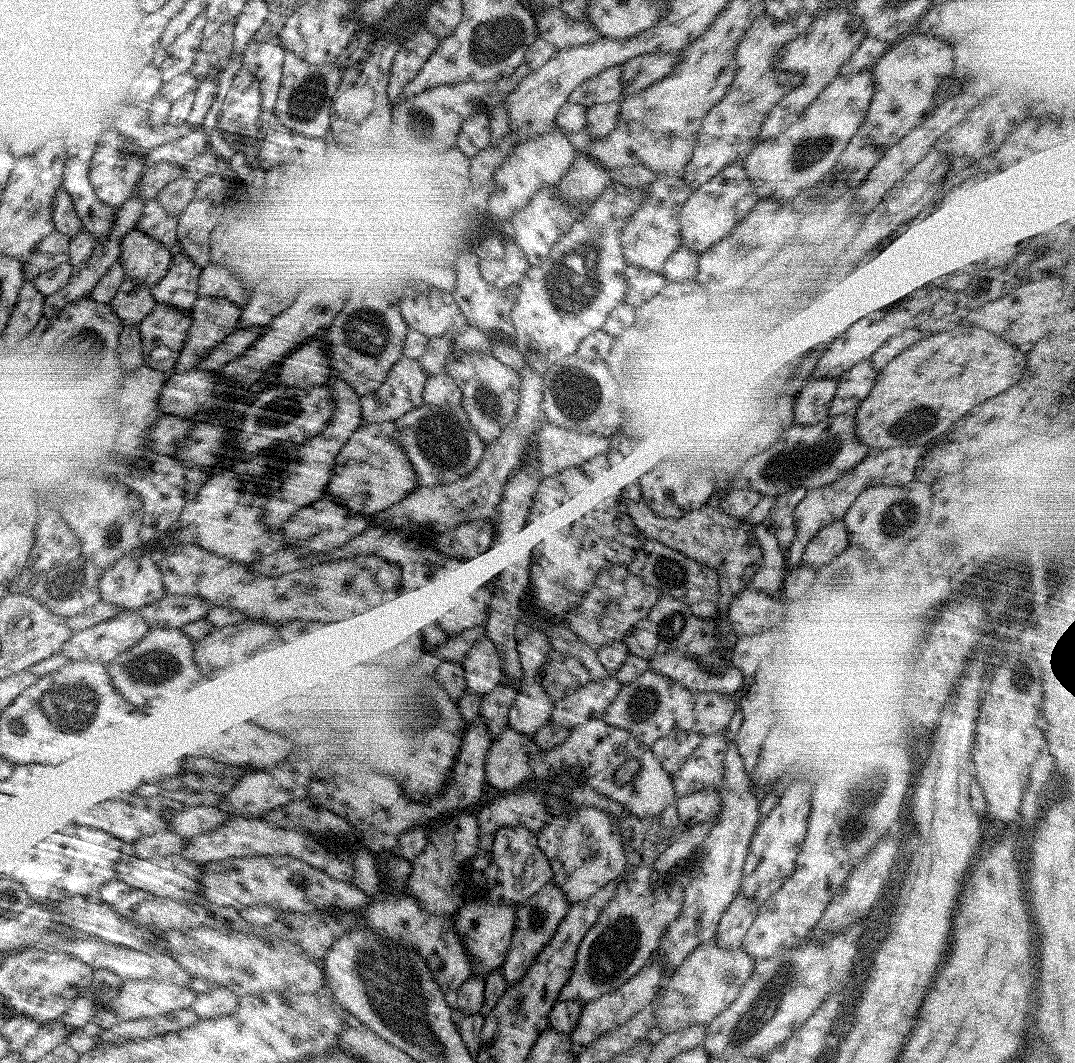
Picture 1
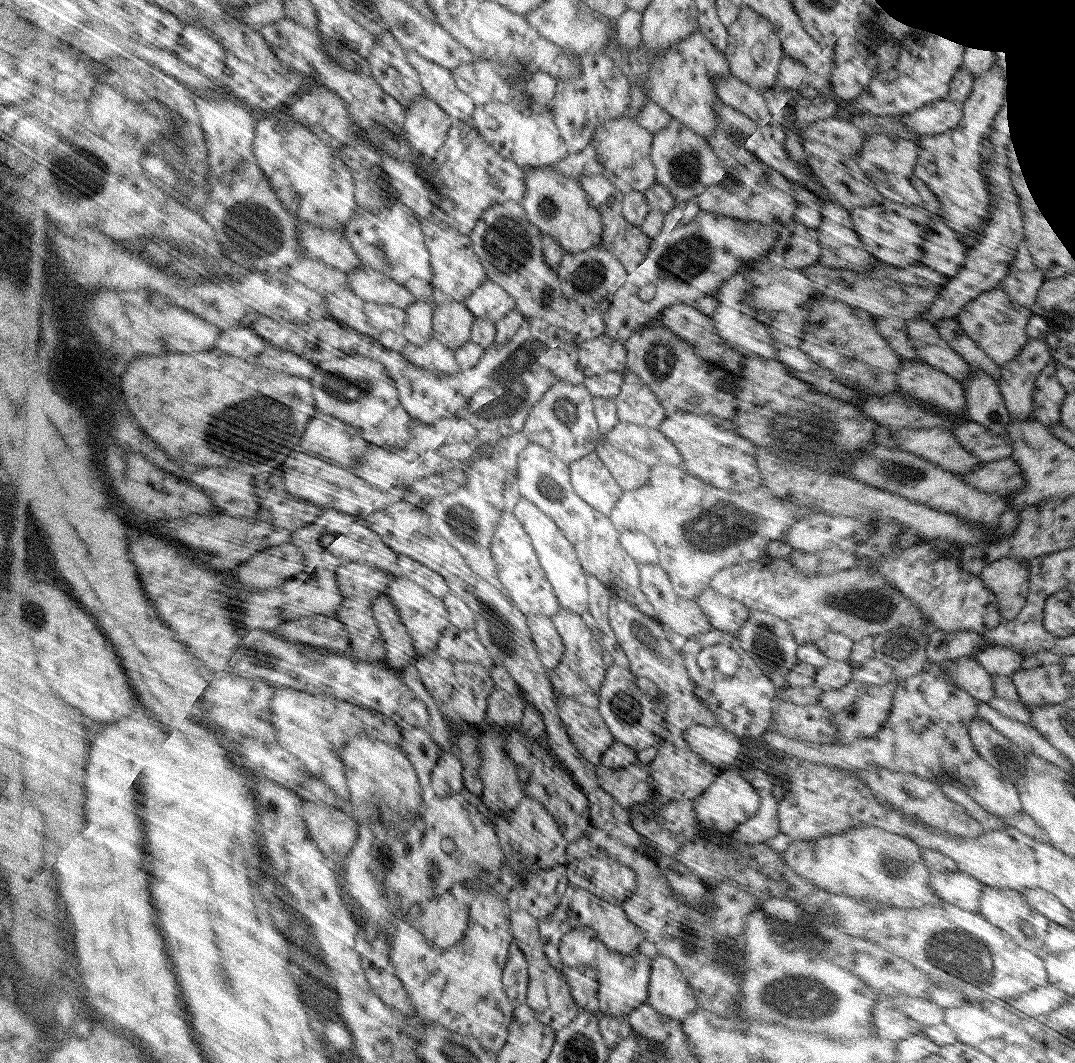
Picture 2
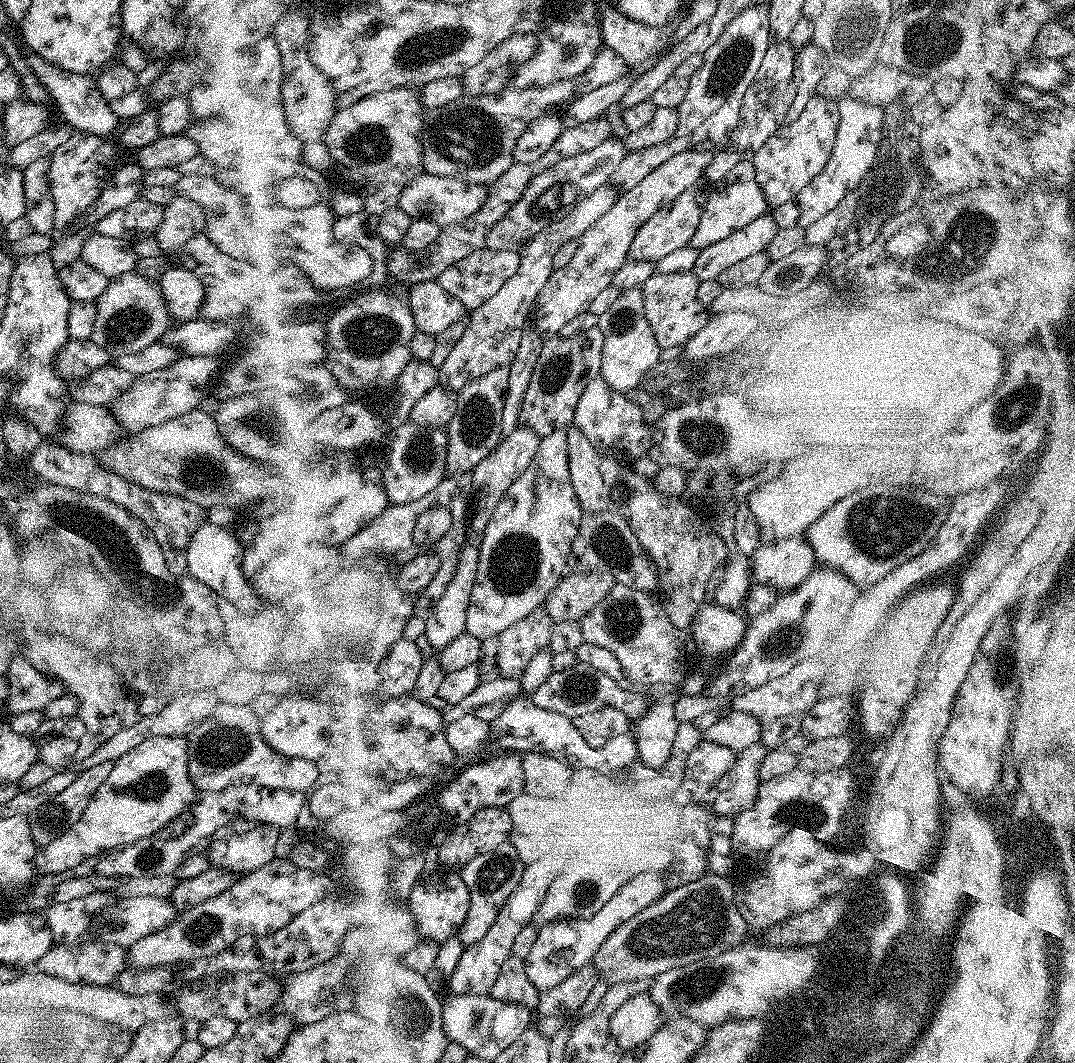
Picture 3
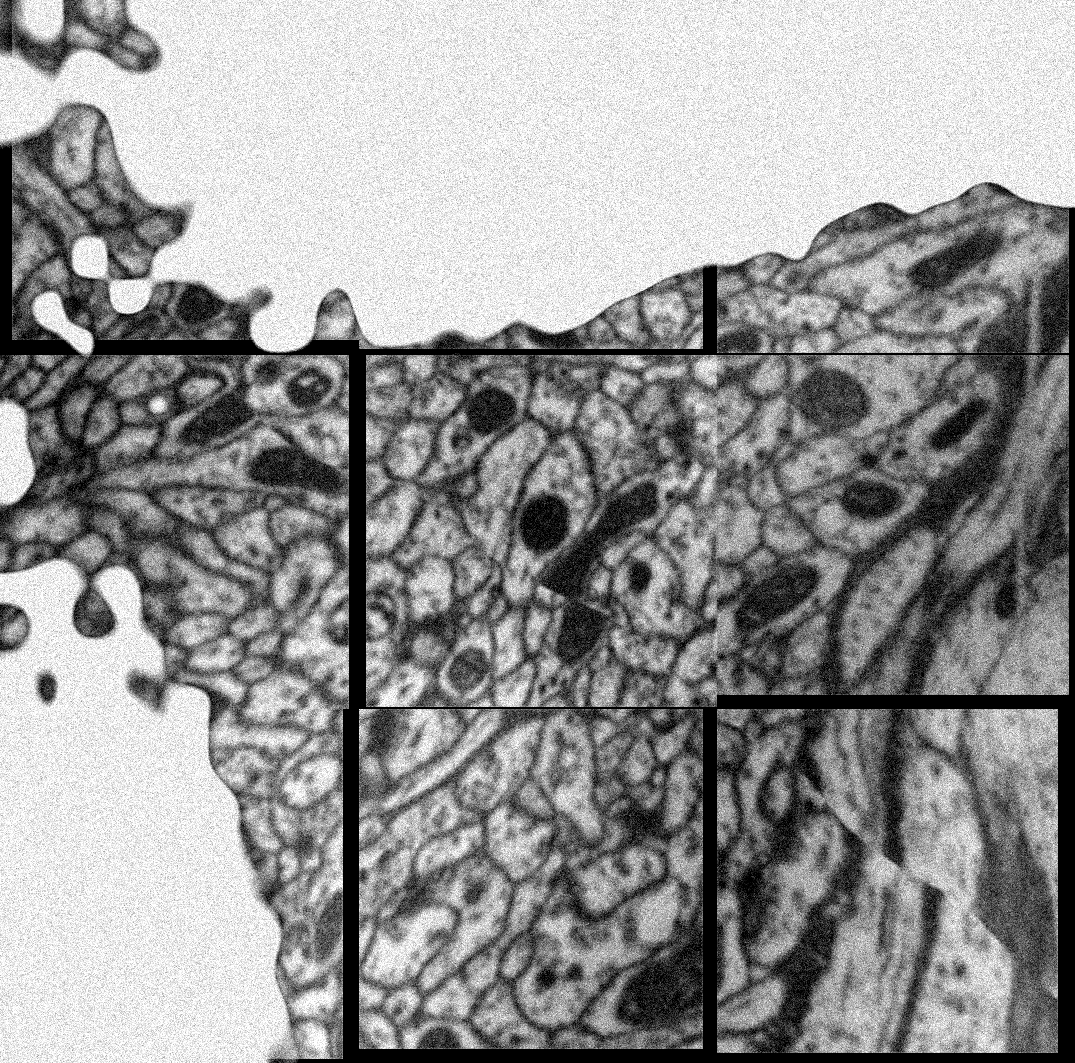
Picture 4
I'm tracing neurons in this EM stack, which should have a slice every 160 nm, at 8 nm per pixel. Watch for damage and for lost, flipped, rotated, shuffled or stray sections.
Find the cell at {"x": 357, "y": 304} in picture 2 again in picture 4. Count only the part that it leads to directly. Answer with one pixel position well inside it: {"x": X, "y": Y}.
{"x": 765, "y": 263}

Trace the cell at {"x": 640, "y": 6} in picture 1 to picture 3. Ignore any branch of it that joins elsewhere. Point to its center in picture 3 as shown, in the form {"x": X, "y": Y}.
{"x": 652, "y": 7}

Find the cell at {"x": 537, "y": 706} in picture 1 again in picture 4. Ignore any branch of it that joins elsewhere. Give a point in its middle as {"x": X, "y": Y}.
{"x": 509, "y": 698}

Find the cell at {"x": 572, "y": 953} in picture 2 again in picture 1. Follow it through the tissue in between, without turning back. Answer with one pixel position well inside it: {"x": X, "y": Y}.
{"x": 488, "y": 933}

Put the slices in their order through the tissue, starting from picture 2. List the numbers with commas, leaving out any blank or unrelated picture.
2, 4, 3, 1

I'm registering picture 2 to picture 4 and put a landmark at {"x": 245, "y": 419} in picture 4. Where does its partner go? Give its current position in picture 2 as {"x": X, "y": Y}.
{"x": 820, "y": 462}

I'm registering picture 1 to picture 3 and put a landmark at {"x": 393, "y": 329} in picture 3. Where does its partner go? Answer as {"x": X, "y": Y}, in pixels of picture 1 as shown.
{"x": 394, "y": 321}

